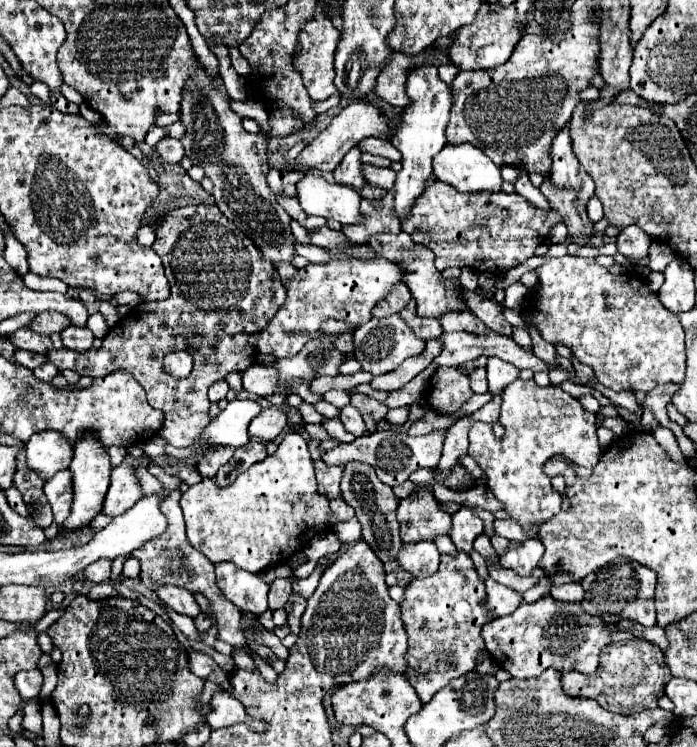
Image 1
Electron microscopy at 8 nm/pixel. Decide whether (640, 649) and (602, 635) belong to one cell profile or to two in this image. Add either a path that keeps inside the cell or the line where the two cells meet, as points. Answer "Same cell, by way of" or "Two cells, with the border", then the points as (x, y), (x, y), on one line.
Two cells, with the border (609, 645), (612, 643), (621, 643), (622, 641), (626, 641)

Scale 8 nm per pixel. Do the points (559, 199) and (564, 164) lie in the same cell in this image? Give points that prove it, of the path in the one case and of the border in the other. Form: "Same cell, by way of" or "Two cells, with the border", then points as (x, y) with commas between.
Two cells, with the border (563, 188), (577, 192), (578, 199), (576, 201), (576, 204), (578, 205), (578, 208), (580, 210), (586, 209)

